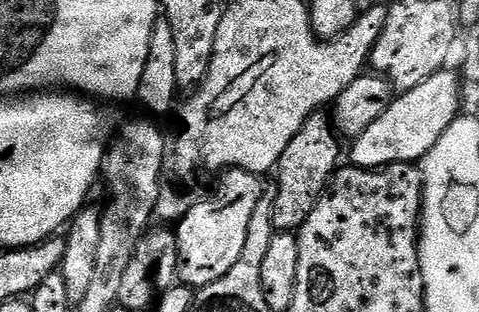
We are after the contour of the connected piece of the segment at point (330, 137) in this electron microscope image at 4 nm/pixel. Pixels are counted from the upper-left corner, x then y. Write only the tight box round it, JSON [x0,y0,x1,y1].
[272,113,344,233]

